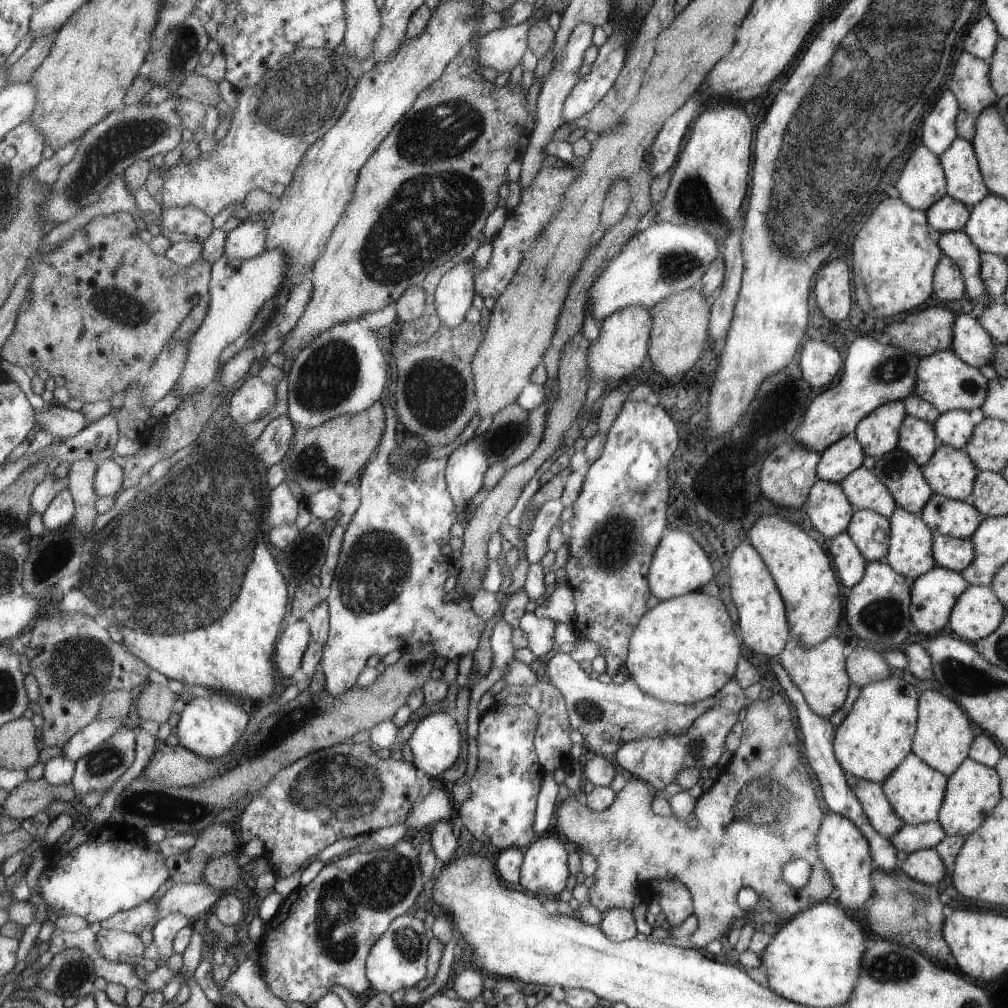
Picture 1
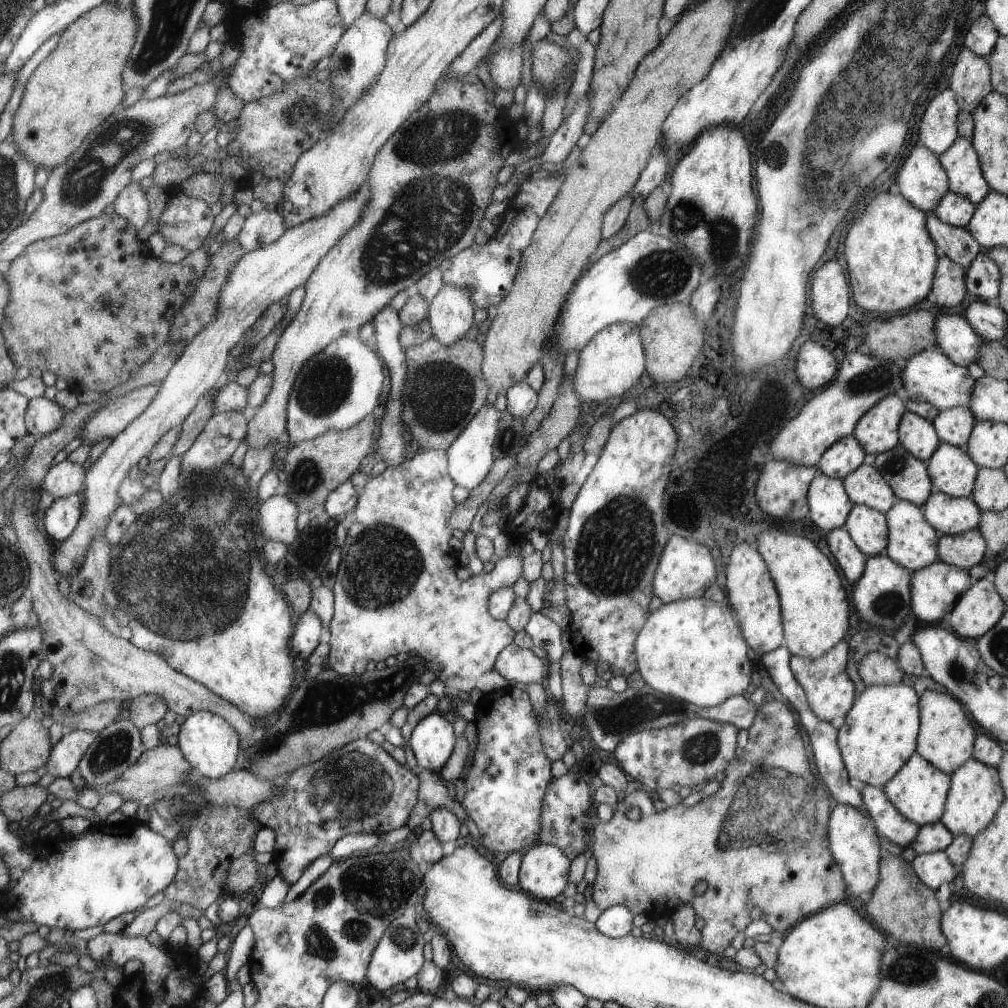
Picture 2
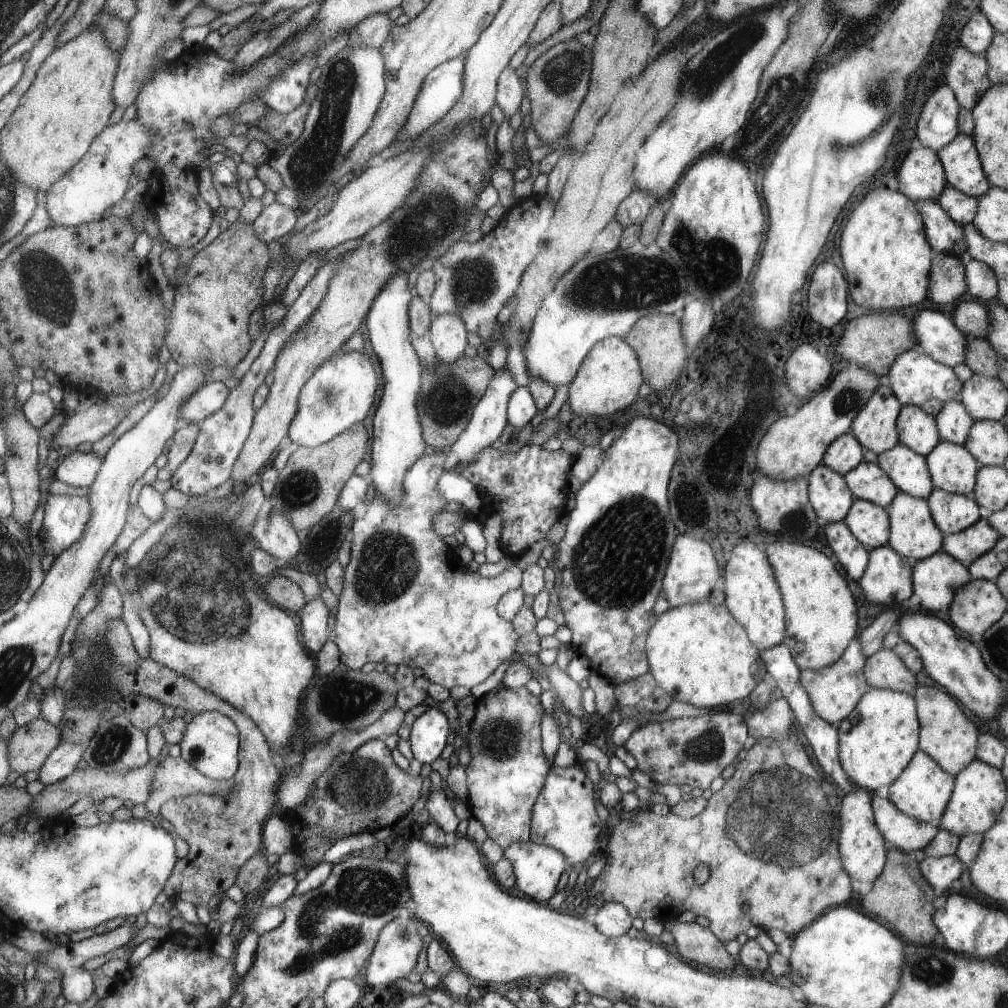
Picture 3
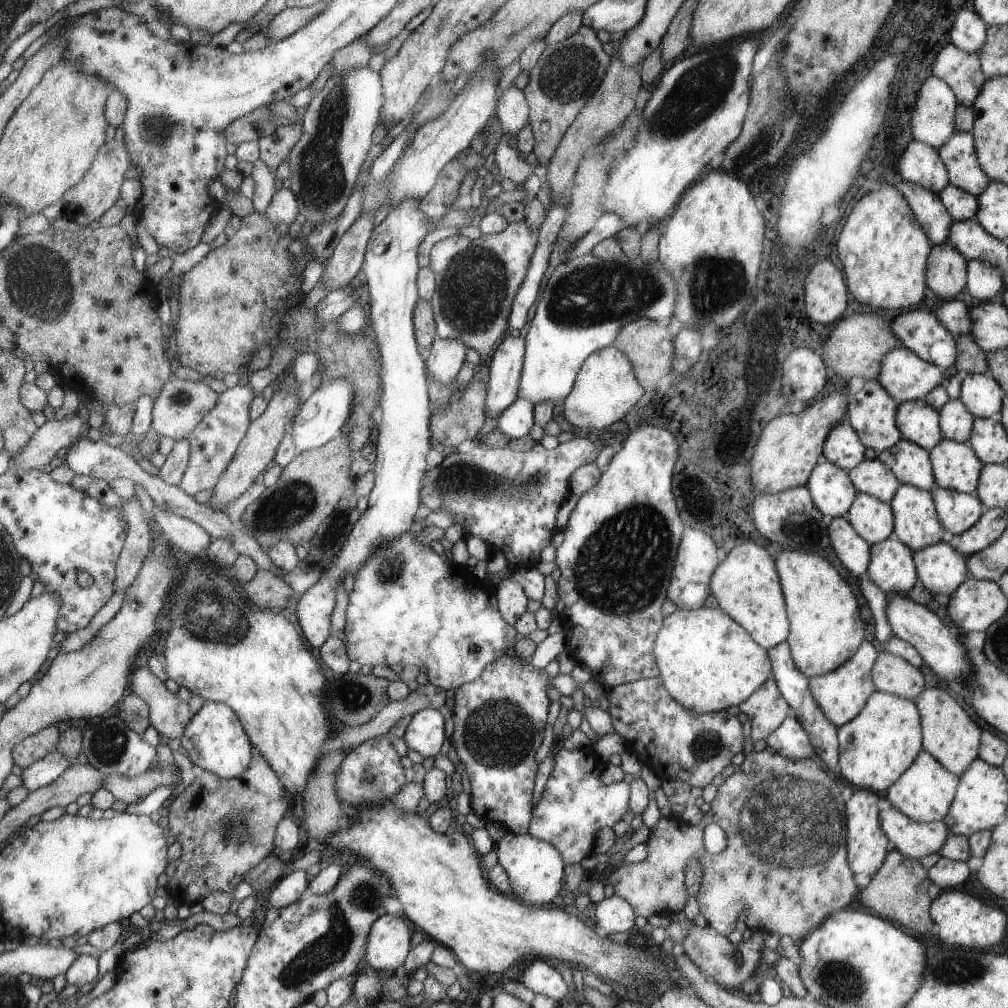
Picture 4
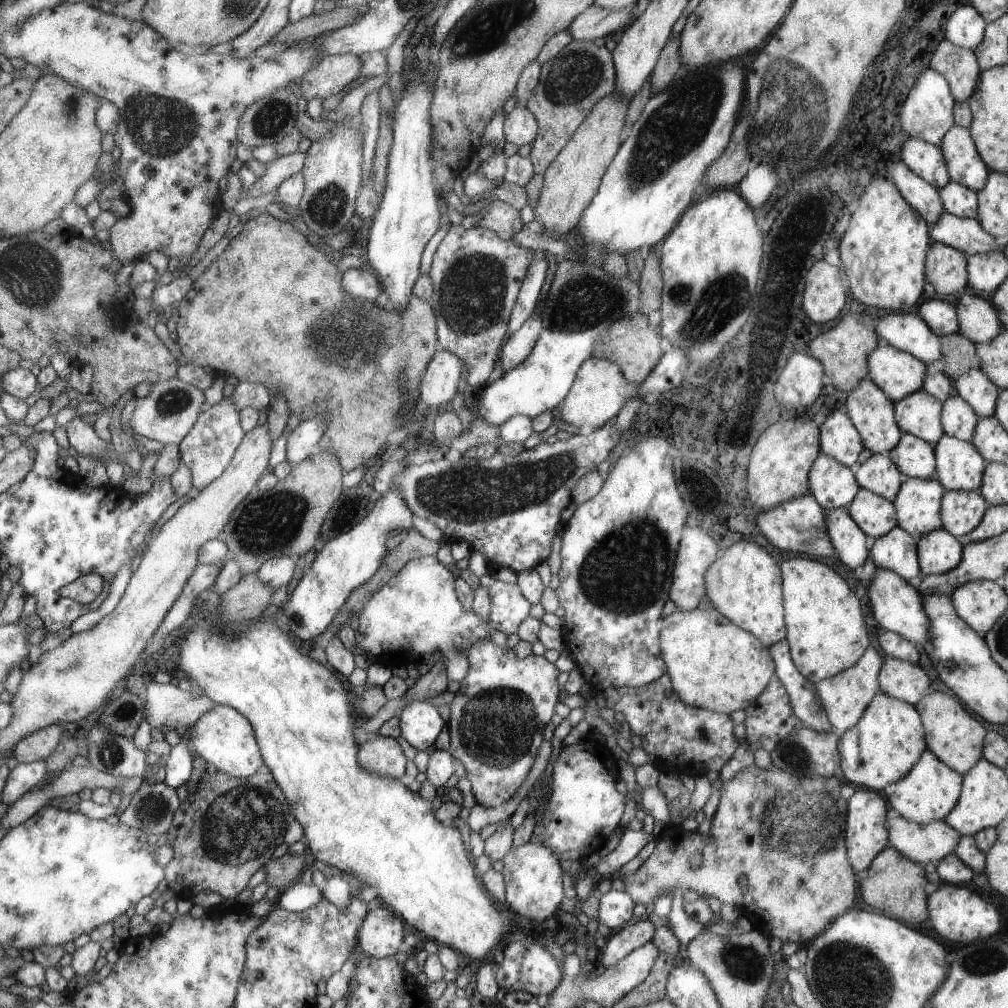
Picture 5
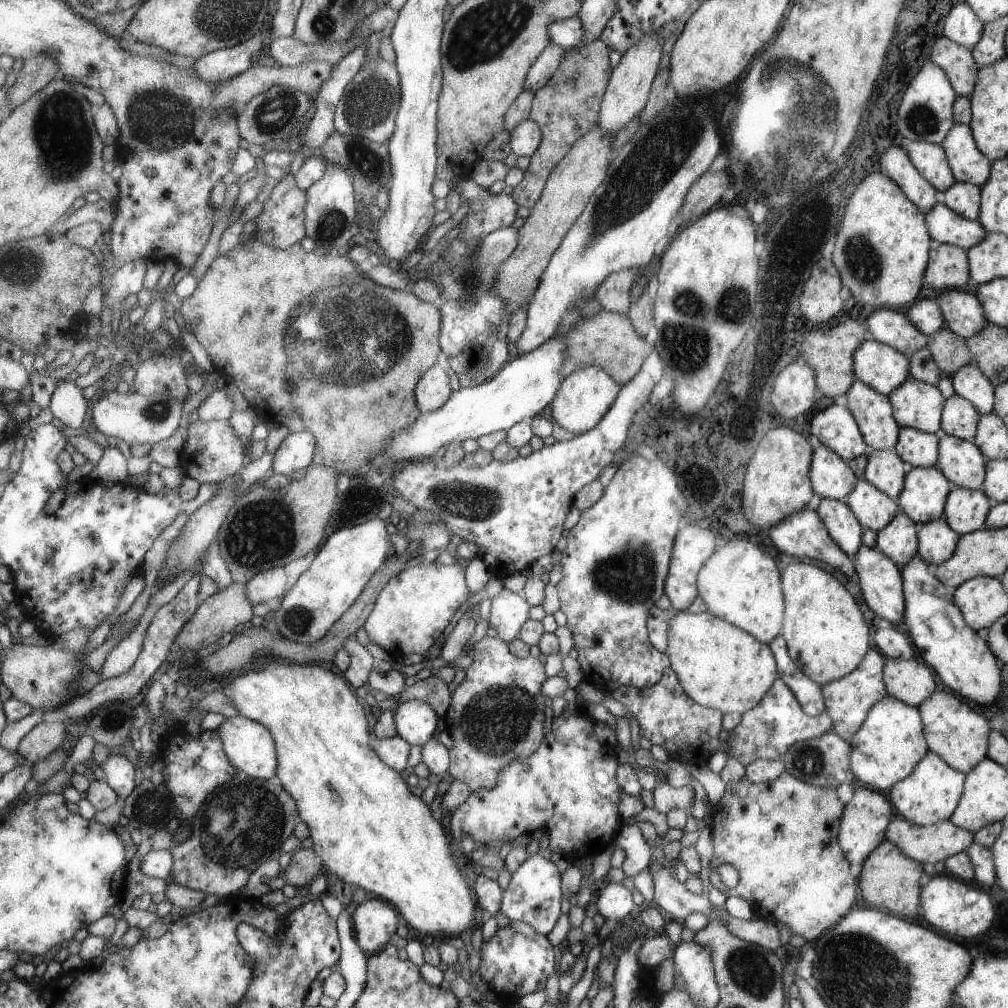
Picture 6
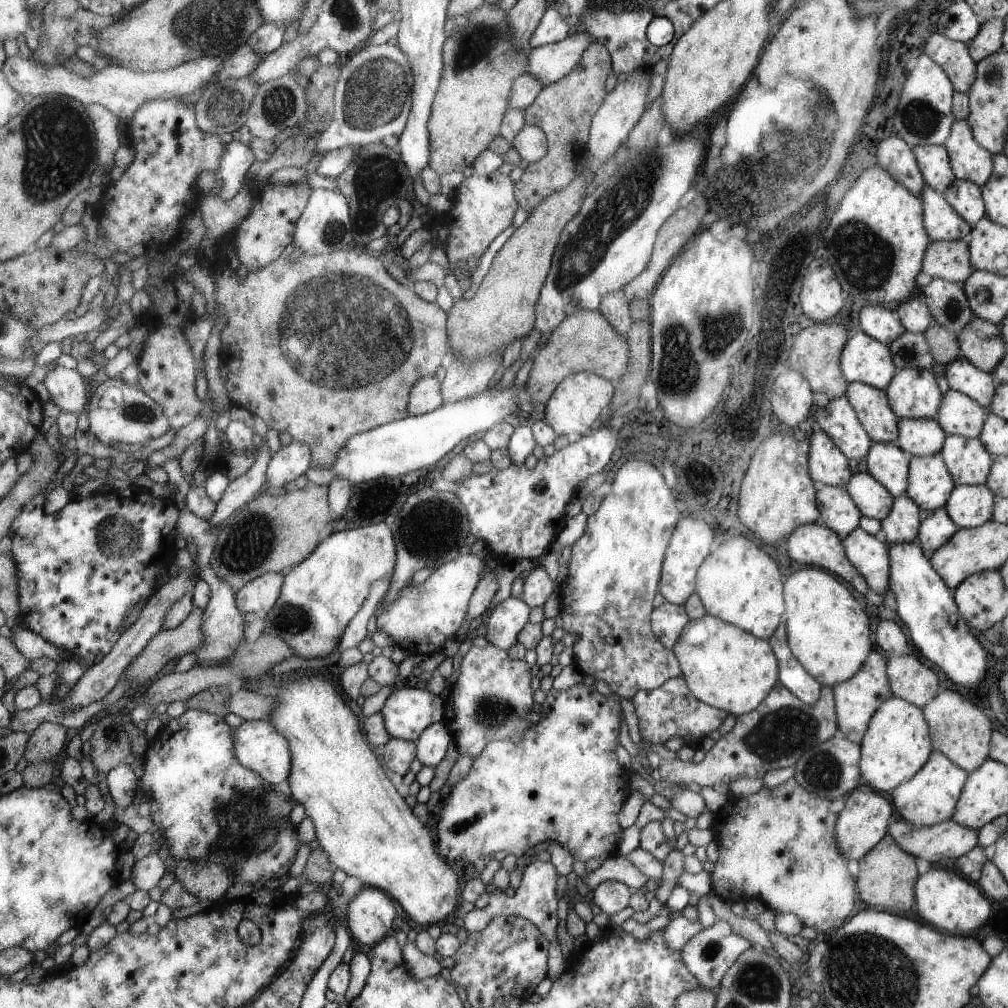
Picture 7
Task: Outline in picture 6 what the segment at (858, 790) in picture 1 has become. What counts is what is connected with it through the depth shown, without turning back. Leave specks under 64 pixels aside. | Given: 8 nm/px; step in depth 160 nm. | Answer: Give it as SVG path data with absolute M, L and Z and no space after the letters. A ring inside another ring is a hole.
M894 816L888 826L885 838L889 842L895 843L901 852L910 859L935 864L939 860L945 860L947 857L965 851L972 844L974 833L963 827L955 826L949 819L934 822L932 825L919 826L910 823L901 816Z

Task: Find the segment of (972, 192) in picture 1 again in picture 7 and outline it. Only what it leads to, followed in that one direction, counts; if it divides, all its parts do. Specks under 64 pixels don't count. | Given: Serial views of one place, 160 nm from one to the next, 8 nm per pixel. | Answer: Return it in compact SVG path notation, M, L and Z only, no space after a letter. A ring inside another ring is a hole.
M965 119L952 122L951 132L942 144L948 151L955 179L976 182L981 186L992 174L992 154L973 138Z

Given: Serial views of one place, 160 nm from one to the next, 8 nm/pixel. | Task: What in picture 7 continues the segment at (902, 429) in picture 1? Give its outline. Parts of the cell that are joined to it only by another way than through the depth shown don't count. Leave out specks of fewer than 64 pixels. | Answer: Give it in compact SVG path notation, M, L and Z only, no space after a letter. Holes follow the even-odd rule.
M898 369L884 389L897 418L928 419L935 416L942 397L929 370Z

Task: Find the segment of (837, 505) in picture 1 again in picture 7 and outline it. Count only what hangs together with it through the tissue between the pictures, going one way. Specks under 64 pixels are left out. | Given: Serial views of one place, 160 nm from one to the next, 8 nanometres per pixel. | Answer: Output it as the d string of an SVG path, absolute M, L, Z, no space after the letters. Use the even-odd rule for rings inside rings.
M817 428L805 443L808 454L809 474L819 485L845 486L852 476L847 465L848 458L825 431Z

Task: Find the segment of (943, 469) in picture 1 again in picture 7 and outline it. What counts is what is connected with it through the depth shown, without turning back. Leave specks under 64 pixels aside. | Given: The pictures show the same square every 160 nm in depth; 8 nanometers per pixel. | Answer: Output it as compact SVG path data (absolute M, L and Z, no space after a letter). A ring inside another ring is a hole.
M946 435L940 453L956 485L980 485L986 482L991 470L993 456L983 448L977 437L967 438L961 435Z

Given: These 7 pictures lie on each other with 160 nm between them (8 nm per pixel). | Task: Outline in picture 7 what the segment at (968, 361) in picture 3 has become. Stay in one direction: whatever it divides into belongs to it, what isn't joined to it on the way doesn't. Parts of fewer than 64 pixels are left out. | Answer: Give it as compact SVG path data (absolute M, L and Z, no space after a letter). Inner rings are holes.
M932 321L922 333L935 363L946 366L955 357L960 356L956 333L952 333L935 321Z

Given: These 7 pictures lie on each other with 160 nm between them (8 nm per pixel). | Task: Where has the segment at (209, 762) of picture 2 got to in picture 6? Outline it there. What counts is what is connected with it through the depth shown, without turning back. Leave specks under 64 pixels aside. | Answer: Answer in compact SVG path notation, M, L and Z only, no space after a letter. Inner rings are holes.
M239 714L225 718L224 722L215 730L222 740L226 757L237 771L243 771L247 776L256 778L260 782L276 774L278 762L275 742L267 727Z

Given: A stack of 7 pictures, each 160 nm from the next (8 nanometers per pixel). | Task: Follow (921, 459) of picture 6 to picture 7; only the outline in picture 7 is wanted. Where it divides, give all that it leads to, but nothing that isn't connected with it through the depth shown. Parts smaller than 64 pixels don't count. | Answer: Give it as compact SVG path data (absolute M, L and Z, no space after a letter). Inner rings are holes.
M933 417L901 418L899 436L895 438L894 443L901 447L901 450L909 451L909 454L922 457L940 452L945 437L945 431Z

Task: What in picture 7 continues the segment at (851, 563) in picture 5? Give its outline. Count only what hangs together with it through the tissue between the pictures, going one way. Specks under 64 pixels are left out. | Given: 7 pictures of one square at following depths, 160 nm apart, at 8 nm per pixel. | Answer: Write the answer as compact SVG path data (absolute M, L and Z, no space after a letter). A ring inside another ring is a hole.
M819 485L816 502L820 513L817 523L835 531L842 540L859 524L862 514L844 486Z

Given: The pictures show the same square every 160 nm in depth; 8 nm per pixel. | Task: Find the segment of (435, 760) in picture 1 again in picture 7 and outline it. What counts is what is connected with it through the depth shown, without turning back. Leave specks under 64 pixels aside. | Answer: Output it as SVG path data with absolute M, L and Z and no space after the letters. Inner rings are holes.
M418 686L403 687L385 699L380 713L390 737L417 741L429 725L442 720L443 707L439 695Z

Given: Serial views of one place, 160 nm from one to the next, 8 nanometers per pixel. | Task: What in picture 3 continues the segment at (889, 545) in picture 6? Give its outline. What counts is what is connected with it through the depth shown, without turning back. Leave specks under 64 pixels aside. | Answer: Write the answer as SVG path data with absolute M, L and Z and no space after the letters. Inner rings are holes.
M885 543L868 551L868 566L857 583L869 604L876 604L881 610L899 608L911 596L911 565Z

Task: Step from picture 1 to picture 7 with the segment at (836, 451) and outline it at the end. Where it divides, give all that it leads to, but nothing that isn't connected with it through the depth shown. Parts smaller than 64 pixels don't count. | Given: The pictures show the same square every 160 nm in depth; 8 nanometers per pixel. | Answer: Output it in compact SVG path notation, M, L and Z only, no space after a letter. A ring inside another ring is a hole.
M845 395L818 407L814 416L817 428L825 431L848 459L867 456L872 439Z

